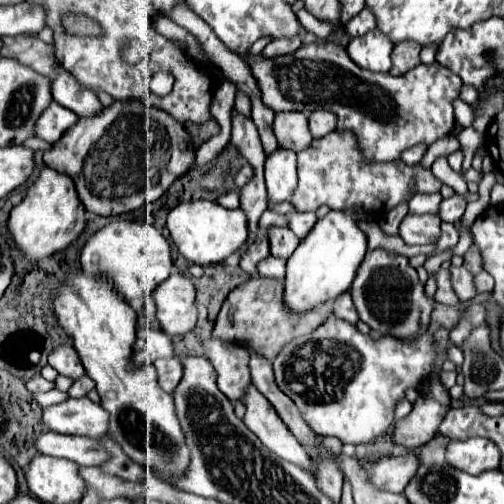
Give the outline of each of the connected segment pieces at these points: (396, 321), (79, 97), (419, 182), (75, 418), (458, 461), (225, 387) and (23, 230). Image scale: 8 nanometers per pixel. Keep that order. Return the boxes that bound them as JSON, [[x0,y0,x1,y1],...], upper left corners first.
[[352,248,434,340],[52,70,104,116],[292,130,442,216],[44,398,108,438],[446,438,500,474],[204,338,250,400],[8,166,86,262]]

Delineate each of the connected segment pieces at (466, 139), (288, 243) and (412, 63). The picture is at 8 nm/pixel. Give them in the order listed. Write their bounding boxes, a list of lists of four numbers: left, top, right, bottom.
[[458,128,484,170],[268,228,300,260],[390,42,420,74]]

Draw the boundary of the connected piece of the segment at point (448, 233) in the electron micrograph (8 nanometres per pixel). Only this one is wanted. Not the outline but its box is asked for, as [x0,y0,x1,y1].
[436,222,458,252]

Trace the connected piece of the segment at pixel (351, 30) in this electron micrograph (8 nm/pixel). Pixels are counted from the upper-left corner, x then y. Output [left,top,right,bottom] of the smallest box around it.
[346,8,376,38]

